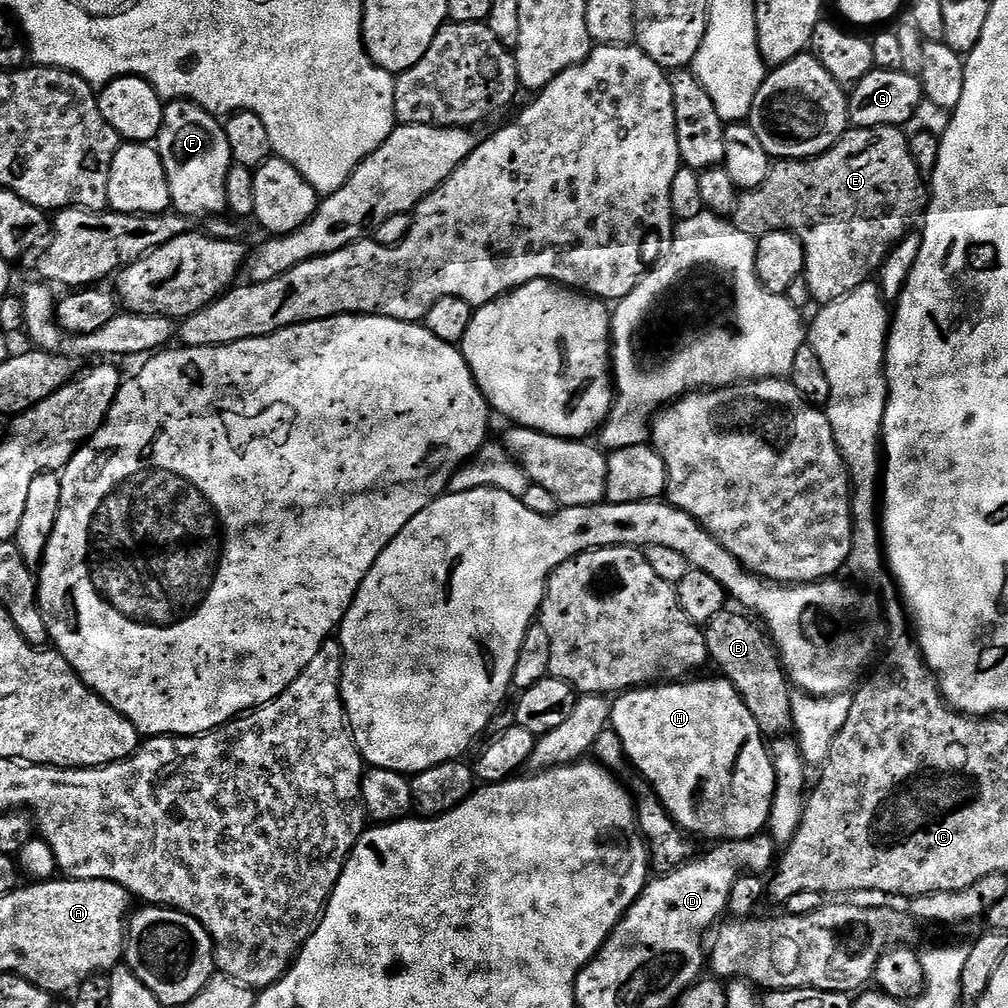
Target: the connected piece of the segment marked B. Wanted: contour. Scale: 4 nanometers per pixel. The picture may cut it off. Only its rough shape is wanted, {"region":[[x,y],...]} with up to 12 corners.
{"region":[[743,611],[703,625],[711,663],[765,737],[793,731],[788,673]]}

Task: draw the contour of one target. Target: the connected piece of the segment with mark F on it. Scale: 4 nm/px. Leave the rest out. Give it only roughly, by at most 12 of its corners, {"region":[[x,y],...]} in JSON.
{"region":[[169,100],[154,141],[177,216],[228,212],[223,123]]}

